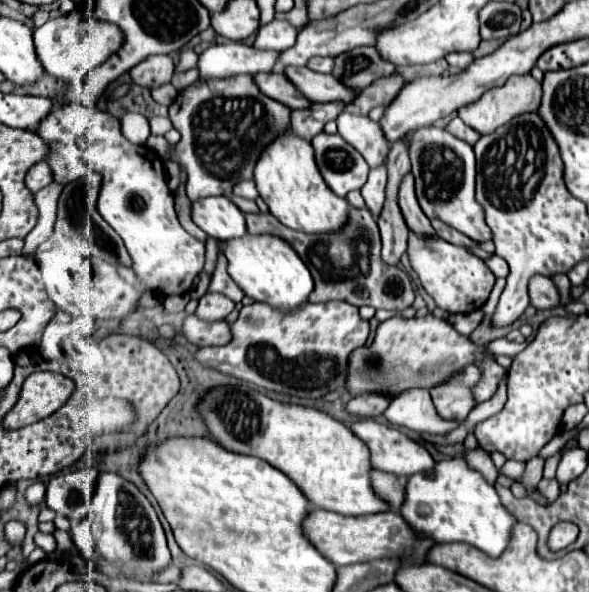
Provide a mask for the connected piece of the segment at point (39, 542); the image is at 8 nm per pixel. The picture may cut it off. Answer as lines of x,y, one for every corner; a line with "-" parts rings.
38,532
38,534
34,536
34,542
36,542
36,546
38,546
38,548
46,550
48,554
56,550
56,538
54,538
52,534
44,534
44,532

